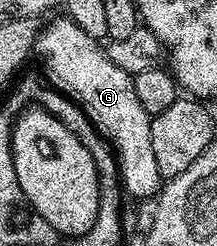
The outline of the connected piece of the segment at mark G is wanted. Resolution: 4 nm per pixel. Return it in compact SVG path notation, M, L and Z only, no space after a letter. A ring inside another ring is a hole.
M61 17L61 19L49 18L48 24L39 28L36 36L35 54L44 58L48 71L61 83L63 90L76 101L81 109L88 115L90 121L101 135L111 144L116 153L116 165L120 169L120 182L123 190L133 195L136 201L153 198L161 190L162 180L158 173L158 164L154 158L154 149L150 142L150 125L152 116L142 109L138 96L134 93L134 81L129 72L124 72L106 52L100 48L101 44L86 29L82 29L73 19Z

